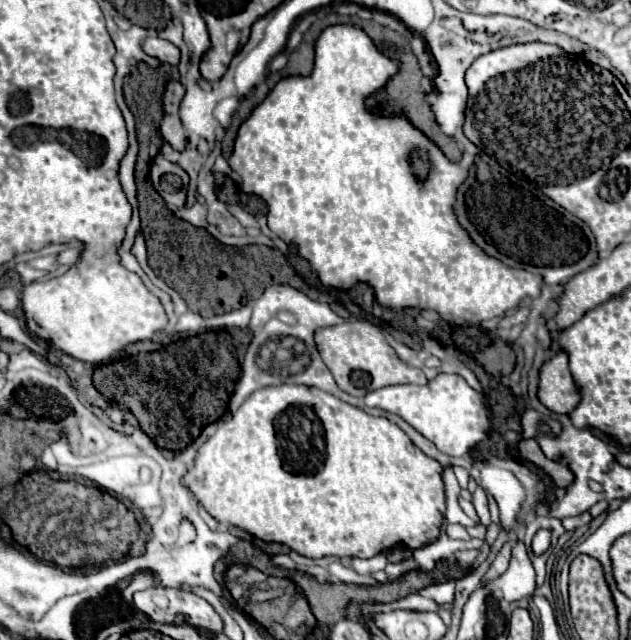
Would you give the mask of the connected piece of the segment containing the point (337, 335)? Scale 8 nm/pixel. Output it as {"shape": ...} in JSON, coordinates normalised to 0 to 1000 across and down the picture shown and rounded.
{"shape":[[[567,500],[561,506],[548,503],[539,509],[510,513],[501,519],[501,541],[536,606],[555,619],[577,622],[583,613],[621,600],[675,600],[669,578],[631,563],[624,547],[609,531],[609,522],[586,503]]]}

